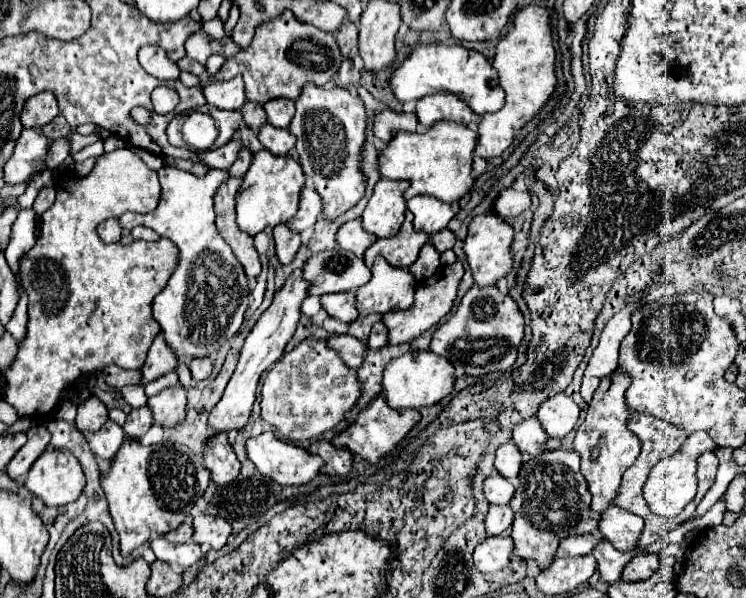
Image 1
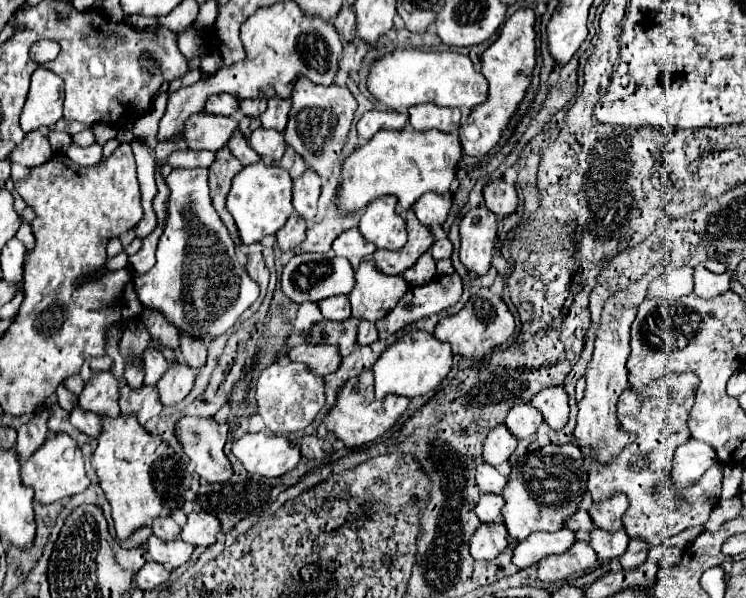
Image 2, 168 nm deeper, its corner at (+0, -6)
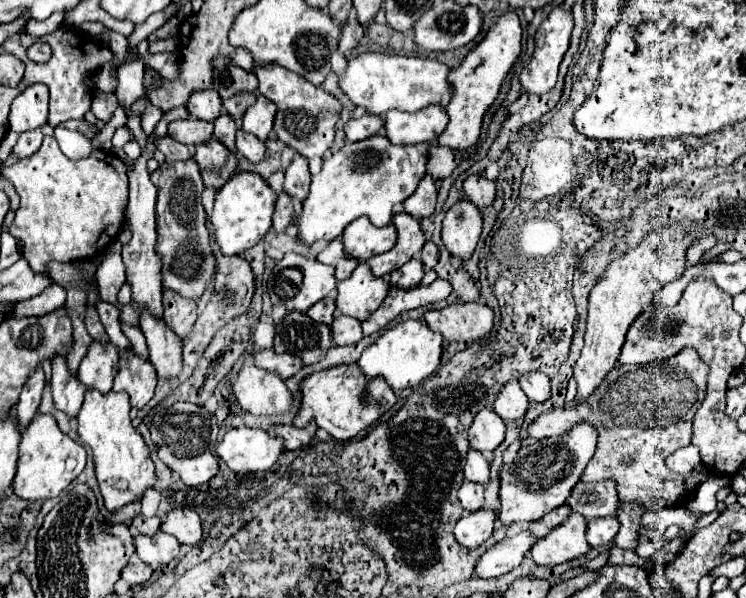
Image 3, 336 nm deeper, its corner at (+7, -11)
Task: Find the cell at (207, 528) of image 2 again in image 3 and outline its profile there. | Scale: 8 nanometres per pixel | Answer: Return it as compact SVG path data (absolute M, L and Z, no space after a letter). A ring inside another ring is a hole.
M175 508L167 514L167 520L161 524L161 530L175 536L181 544L197 546L203 540L201 518L195 510L189 508Z

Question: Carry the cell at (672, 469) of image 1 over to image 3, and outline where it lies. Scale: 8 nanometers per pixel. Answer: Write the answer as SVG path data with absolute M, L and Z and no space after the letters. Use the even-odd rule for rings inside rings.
M685 446L685 448L679 448L677 452L673 452L667 460L665 460L667 468L677 472L677 474L687 474L691 470L695 470L697 466L701 466L701 458L699 458L699 452L697 448L693 446Z

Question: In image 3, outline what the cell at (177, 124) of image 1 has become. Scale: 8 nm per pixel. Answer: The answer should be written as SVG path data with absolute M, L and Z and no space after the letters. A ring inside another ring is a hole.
M197 118L175 120L173 124L169 124L169 136L187 146L207 144L213 138L213 130L215 130L213 122L203 122Z

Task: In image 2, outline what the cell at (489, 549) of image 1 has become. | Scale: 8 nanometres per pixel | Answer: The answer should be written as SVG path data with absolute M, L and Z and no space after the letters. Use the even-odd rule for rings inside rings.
M482 523L470 539L470 555L474 559L492 561L508 545L506 537L504 523Z

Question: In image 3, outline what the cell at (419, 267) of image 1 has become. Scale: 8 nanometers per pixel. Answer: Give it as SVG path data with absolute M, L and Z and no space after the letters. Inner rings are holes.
M413 258L413 260L409 260L405 266L401 266L399 270L393 270L393 272L391 272L391 286L403 288L403 290L417 288L417 286L421 284L421 278L423 278L423 276L425 276L425 272L423 272L421 260Z

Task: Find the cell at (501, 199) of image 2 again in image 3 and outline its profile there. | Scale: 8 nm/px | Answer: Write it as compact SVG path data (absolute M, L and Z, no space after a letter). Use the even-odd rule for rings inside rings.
M469 176L463 182L463 192L481 212L485 212L485 208L491 206L495 196L497 196L495 182L487 180L485 176Z

